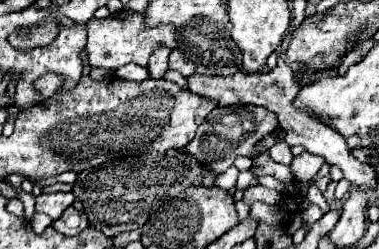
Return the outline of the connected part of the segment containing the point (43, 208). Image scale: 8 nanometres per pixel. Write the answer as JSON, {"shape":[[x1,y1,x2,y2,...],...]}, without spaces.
{"shape":[[73,192,41,194,41,196,37,196,35,210,37,212,43,212,43,214,47,214,47,216,51,216,55,220,55,218,61,218,61,214,73,204,73,200,75,200]]}

